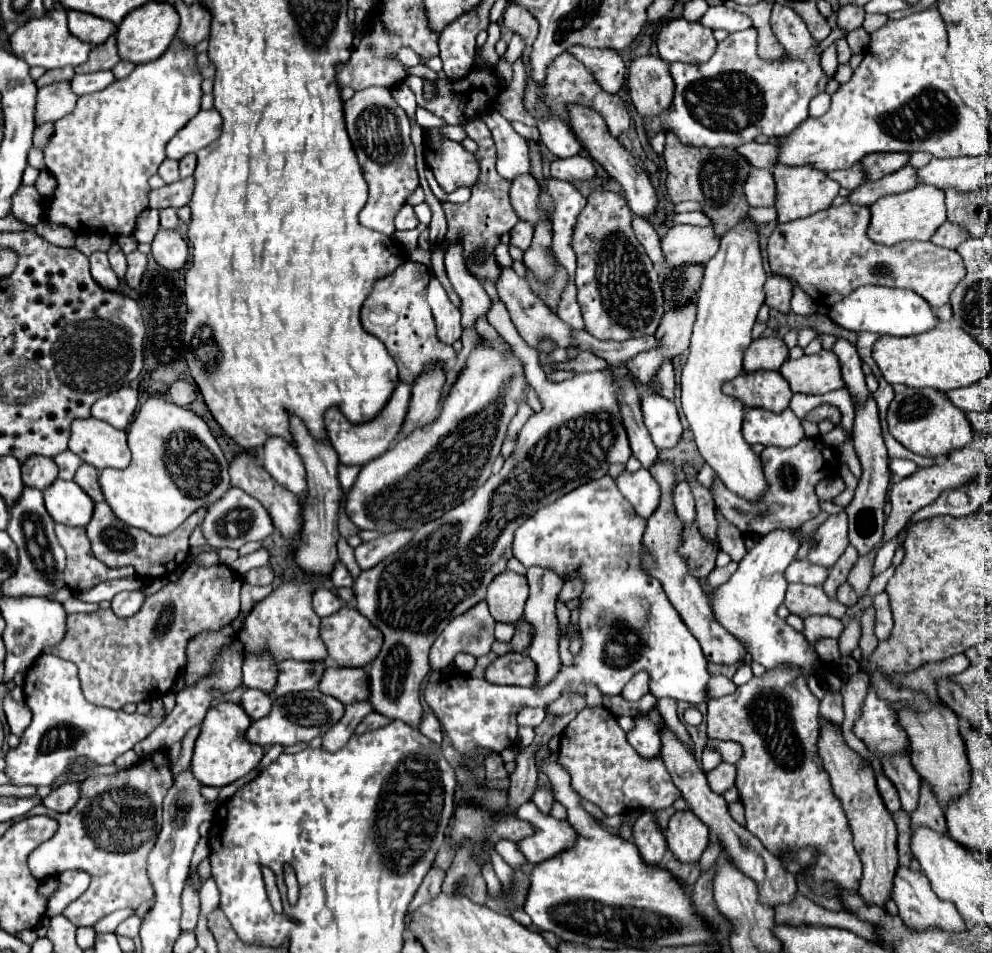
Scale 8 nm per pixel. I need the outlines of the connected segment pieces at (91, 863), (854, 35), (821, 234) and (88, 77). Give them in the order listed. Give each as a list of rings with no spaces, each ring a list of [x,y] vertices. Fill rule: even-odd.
[[[154,750],[144,756],[138,764],[118,770],[116,774],[108,776],[90,776],[82,782],[82,796],[76,802],[76,806],[64,814],[48,810],[46,806],[36,806],[27,814],[46,814],[54,820],[58,820],[58,830],[50,840],[44,842],[28,856],[28,867],[38,881],[43,881],[46,877],[57,877],[68,868],[78,868],[90,874],[92,882],[88,890],[82,896],[70,903],[63,914],[74,922],[76,926],[94,926],[98,920],[104,916],[112,914],[114,910],[120,908],[138,908],[142,902],[154,900],[154,888],[146,872],[146,860],[150,850],[154,848],[158,840],[158,832],[162,828],[162,800],[164,794],[168,792],[172,784],[172,772],[168,764],[168,754]],[[142,806],[150,806],[150,810],[140,810]]]
[[[862,27],[849,32],[849,40],[847,40],[852,54],[860,54],[865,51],[869,41],[870,35]]]
[[[842,204],[838,208],[828,208],[826,212],[818,212],[810,218],[794,220],[788,224],[778,224],[776,230],[770,234],[770,246],[768,246],[768,262],[770,270],[776,276],[786,276],[794,280],[814,302],[820,304],[834,304],[848,296],[854,288],[866,286],[866,284],[884,284],[894,288],[906,288],[922,296],[934,310],[948,304],[950,292],[956,288],[958,280],[964,276],[964,262],[956,250],[948,250],[942,246],[936,246],[932,242],[902,242],[896,246],[882,246],[872,242],[866,236],[866,228],[870,224],[870,210],[866,206],[858,204]]]
[[[100,70],[100,72],[92,72],[92,74],[76,74],[70,80],[70,88],[72,88],[74,94],[82,96],[82,94],[98,92],[98,90],[106,88],[112,82],[114,82],[114,74]]]

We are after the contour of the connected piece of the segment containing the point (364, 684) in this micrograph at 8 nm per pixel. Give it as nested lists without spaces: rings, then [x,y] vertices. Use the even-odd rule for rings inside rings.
[[[332,666],[324,672],[320,690],[328,696],[334,696],[342,704],[362,702],[370,698],[370,680],[364,668]]]

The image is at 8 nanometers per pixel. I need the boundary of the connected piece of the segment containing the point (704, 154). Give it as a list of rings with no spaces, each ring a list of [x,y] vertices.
[[[666,134],[666,190],[672,202],[694,200],[702,206],[702,212],[710,218],[716,236],[722,236],[728,228],[738,224],[748,214],[746,198],[742,196],[742,184],[750,172],[750,164],[734,152],[734,148],[682,148],[674,136]]]

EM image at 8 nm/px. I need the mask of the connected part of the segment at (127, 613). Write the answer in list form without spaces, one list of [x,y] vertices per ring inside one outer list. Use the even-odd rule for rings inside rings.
[[[146,586],[138,588],[138,590],[132,590],[132,592],[120,592],[120,594],[116,594],[114,600],[112,600],[114,614],[122,616],[122,618],[134,616],[140,610],[140,606],[144,604],[144,598],[146,598],[144,596],[144,588]]]

